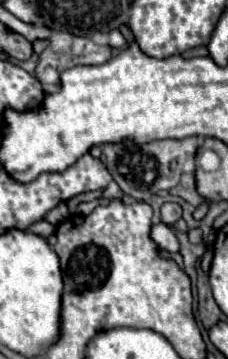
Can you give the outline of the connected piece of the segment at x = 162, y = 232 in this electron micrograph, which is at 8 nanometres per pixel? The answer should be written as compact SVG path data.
M166 223L154 225L152 231L150 231L150 237L152 237L152 241L154 241L160 249L164 249L164 251L168 251L168 253L178 253L178 249L180 249L180 243L178 243L174 231L172 231Z

